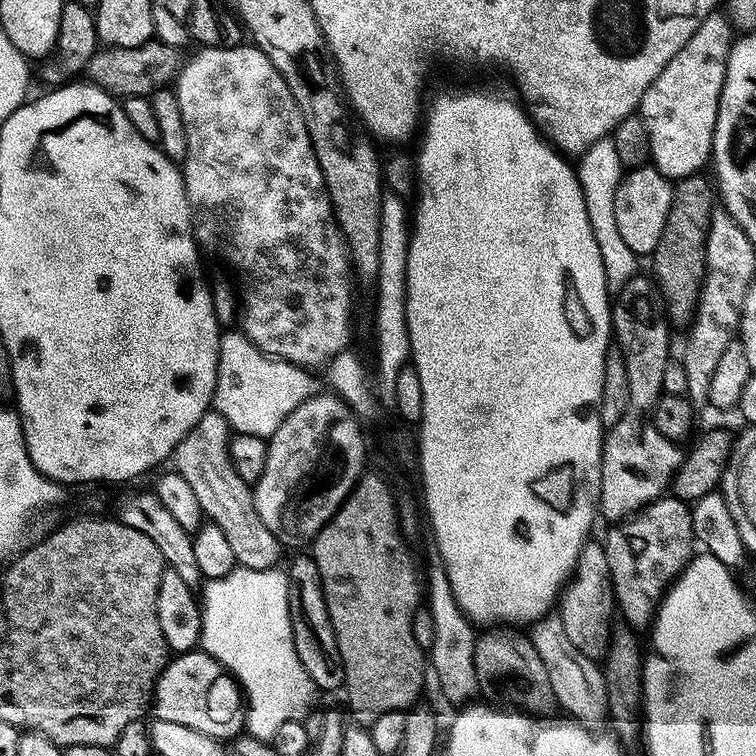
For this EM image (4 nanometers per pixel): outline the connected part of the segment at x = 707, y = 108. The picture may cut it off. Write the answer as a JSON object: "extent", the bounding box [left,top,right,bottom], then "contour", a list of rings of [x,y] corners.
{"extent":[638,11,734,182],"contour":[[[723,11],[711,12],[694,30],[690,42],[666,62],[662,74],[650,82],[646,94],[642,94],[638,115],[644,120],[646,134],[650,140],[650,164],[663,176],[675,182],[684,176],[695,176],[701,171],[703,164],[709,163],[712,154],[712,139],[714,138],[714,126],[718,118],[718,106],[722,86],[726,78],[726,62],[734,43],[734,29],[728,23],[728,17]]]}

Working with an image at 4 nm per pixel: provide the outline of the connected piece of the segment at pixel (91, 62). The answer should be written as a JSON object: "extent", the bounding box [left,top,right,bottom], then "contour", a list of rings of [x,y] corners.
{"extent":[86,38,182,96],"contour":[[[153,38],[147,44],[133,48],[101,47],[88,60],[86,76],[91,83],[98,85],[110,96],[147,96],[158,89],[171,85],[180,74],[182,67],[181,49],[161,44]]]}

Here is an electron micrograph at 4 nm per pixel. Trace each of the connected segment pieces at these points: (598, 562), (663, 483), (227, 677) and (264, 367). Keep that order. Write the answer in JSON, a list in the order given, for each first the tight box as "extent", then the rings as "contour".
[{"extent":[558,543,617,658],"contour":[[[585,543],[576,568],[558,597],[558,615],[566,628],[567,638],[578,646],[578,650],[584,655],[600,658],[607,650],[614,625],[612,612],[614,616],[617,607],[616,595],[612,592],[610,562],[606,562],[606,550],[603,543],[592,543]]]},{"extent":[598,274,684,524],"contour":[[[638,274],[626,282],[611,301],[614,344],[626,362],[626,378],[630,382],[630,406],[616,425],[607,429],[600,460],[598,512],[612,524],[659,499],[684,460],[681,445],[658,434],[651,418],[652,408],[663,393],[663,374],[670,363],[670,325],[664,310],[664,297],[655,279],[645,276]]]},{"extent":[154,650,246,742],"contour":[[[203,650],[182,652],[169,659],[168,665],[156,680],[154,716],[158,720],[190,726],[190,730],[198,730],[202,734],[213,736],[218,741],[232,742],[246,728],[246,696],[240,685],[236,683],[236,677],[227,668],[223,668],[209,652]]]},{"extent":[212,331,314,438],"contour":[[[225,331],[216,351],[216,389],[212,408],[224,416],[233,433],[268,438],[282,420],[314,392],[313,373],[288,360],[278,360],[257,350],[243,332]]]}]

